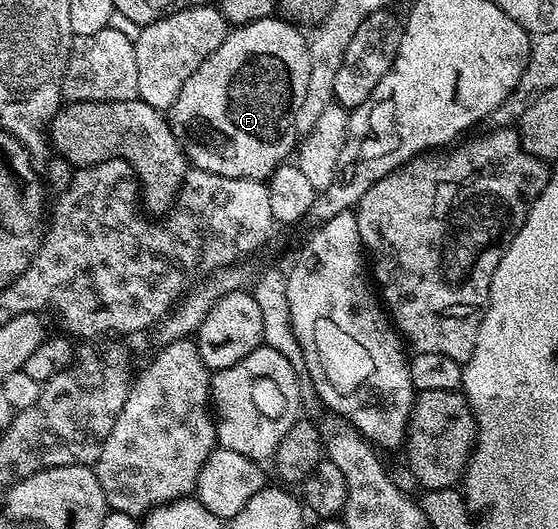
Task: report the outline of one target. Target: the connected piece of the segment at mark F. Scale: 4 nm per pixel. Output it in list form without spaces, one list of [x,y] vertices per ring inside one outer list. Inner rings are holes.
[[[281,16],[260,18],[254,22],[249,22],[246,26],[230,29],[229,33],[225,35],[223,44],[219,44],[219,48],[215,48],[215,52],[211,52],[211,56],[207,56],[207,60],[203,60],[203,64],[199,64],[199,68],[195,68],[195,72],[191,72],[191,76],[187,76],[187,84],[183,84],[183,88],[179,88],[179,96],[173,107],[168,110],[167,117],[169,127],[173,129],[173,135],[181,141],[181,146],[185,150],[185,157],[196,169],[215,172],[215,176],[268,180],[275,172],[275,168],[294,153],[299,142],[295,116],[299,112],[299,107],[303,105],[303,96],[307,96],[307,80],[311,76],[309,44],[306,35],[304,33],[301,35],[296,29],[300,30],[292,21]]]

